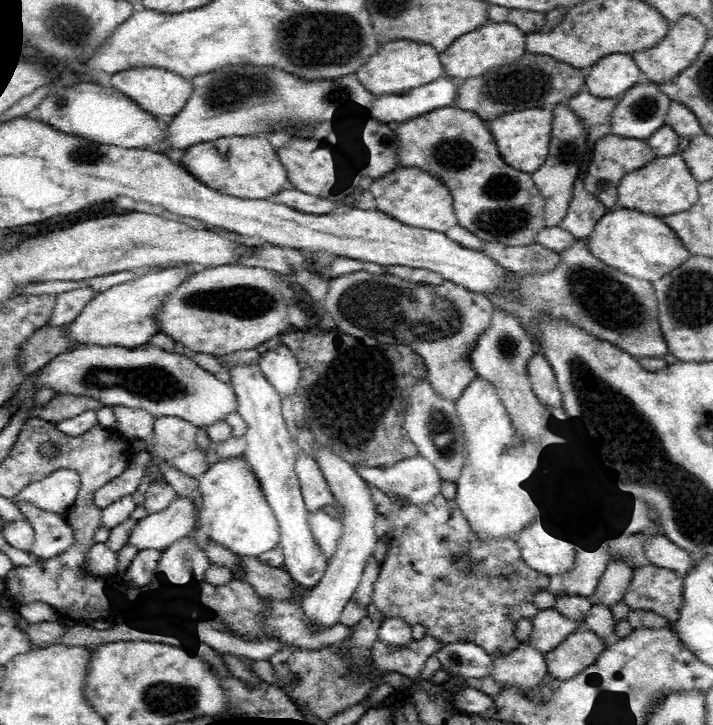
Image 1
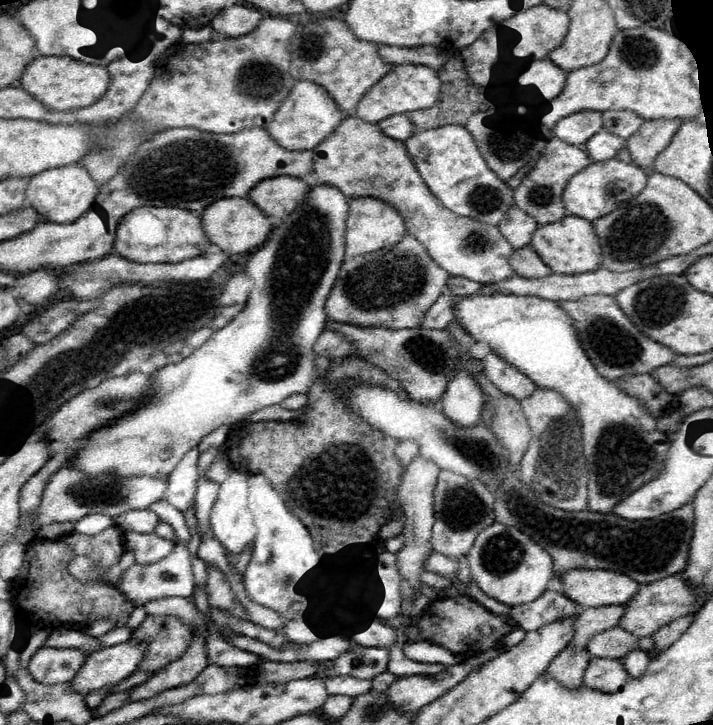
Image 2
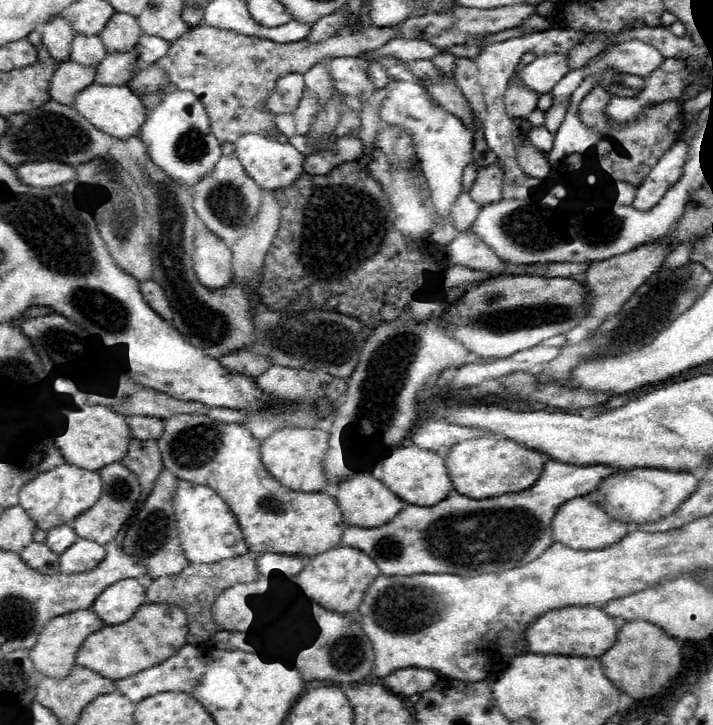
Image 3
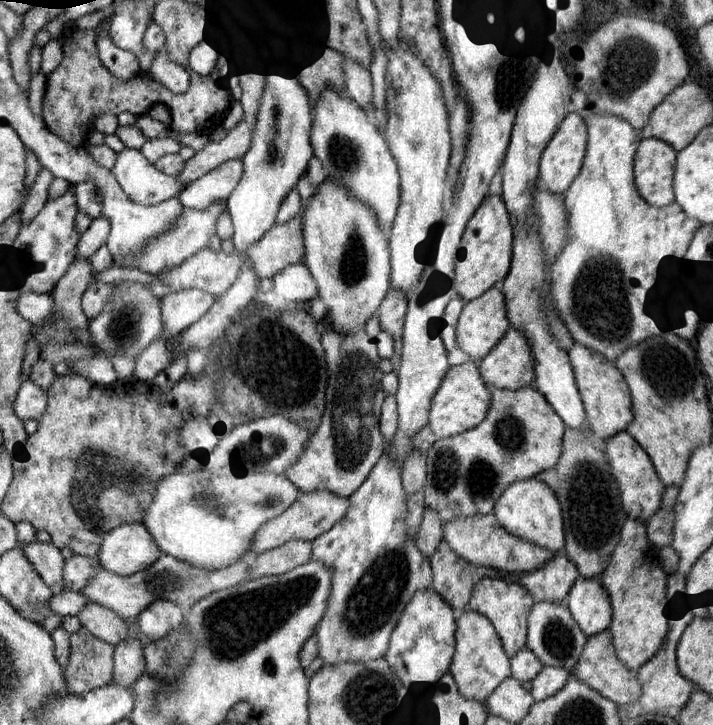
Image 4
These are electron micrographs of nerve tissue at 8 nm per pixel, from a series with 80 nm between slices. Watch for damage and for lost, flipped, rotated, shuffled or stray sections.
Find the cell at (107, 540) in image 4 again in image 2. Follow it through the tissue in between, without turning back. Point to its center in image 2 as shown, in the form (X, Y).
(591, 588)

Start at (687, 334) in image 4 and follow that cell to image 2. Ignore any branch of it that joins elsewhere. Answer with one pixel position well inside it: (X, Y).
(235, 20)

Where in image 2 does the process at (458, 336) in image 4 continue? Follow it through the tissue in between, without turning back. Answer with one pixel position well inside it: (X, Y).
(235, 225)

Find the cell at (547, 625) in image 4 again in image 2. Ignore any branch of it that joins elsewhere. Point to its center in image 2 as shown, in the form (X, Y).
(577, 127)

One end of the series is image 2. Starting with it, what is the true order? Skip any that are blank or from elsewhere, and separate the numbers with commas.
2, 3, 1, 4

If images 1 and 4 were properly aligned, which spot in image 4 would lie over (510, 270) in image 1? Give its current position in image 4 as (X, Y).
(395, 497)

